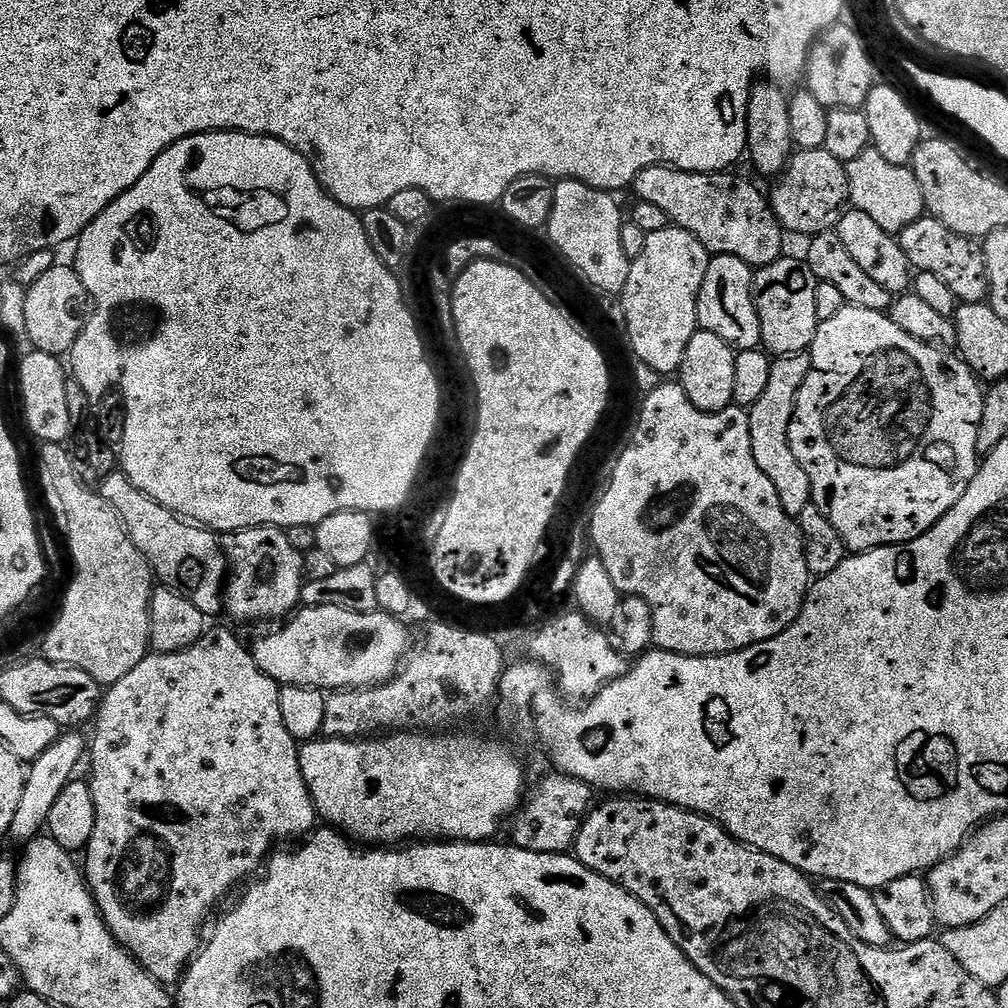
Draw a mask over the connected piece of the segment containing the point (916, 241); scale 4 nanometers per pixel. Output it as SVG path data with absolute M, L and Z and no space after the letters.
M927 214L918 222L910 222L906 230L898 233L898 239L906 258L916 272L930 272L942 278L950 290L954 290L957 301L965 304L982 304L989 299L988 271L984 257L984 245L979 239L954 234L942 222Z

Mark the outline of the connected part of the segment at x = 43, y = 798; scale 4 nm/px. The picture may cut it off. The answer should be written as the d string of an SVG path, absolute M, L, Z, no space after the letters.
M65 731L54 743L44 751L39 758L31 761L24 778L22 798L18 802L18 810L14 814L14 822L10 822L10 830L7 834L9 841L13 840L17 846L23 846L32 841L35 836L45 831L50 809L54 802L58 802L58 794L66 790L66 786L77 775L76 767L80 759L86 756L86 740L79 736L79 731Z

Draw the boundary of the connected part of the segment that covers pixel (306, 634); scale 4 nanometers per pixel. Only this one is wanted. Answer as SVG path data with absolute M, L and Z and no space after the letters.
M338 606L301 607L281 632L266 633L256 645L251 645L250 651L257 666L281 686L293 684L321 690L370 688L391 680L407 657L410 643L404 624L407 623L403 619L379 610L355 612Z

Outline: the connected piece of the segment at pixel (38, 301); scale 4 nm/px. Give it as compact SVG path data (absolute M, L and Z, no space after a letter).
M57 262L53 268L46 270L38 282L27 285L25 294L25 322L33 349L51 356L63 357L71 353L74 342L84 329L86 313L90 308L90 297L82 278L75 267Z

